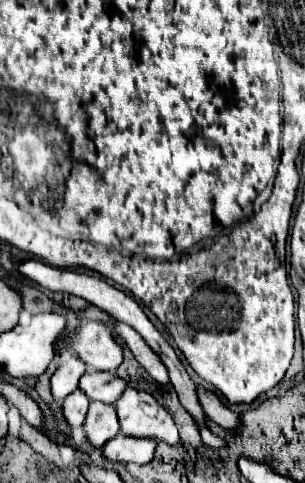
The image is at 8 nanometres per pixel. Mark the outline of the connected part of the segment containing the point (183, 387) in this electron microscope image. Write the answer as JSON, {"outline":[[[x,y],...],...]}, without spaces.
{"outline":[[[24,260],[24,262],[20,262],[20,264],[16,264],[16,272],[22,276],[22,278],[26,278],[26,280],[30,280],[30,282],[34,282],[34,284],[38,284],[38,286],[42,286],[42,288],[46,288],[46,290],[52,290],[52,292],[64,292],[64,294],[72,294],[72,296],[78,296],[78,298],[84,298],[86,302],[90,302],[92,306],[96,306],[96,308],[100,308],[100,310],[104,310],[104,312],[108,312],[112,318],[116,318],[118,322],[124,322],[124,324],[128,324],[128,326],[132,326],[142,338],[144,338],[144,342],[160,356],[160,360],[162,360],[162,364],[166,366],[166,370],[168,370],[168,380],[170,380],[170,384],[174,386],[174,390],[176,390],[176,394],[178,394],[178,400],[180,400],[180,404],[196,418],[196,422],[200,424],[200,434],[202,434],[202,442],[208,446],[208,448],[218,448],[218,446],[224,446],[224,440],[220,438],[220,436],[214,436],[206,426],[204,426],[204,422],[206,422],[206,418],[204,418],[204,414],[202,414],[202,408],[198,406],[198,400],[196,400],[196,394],[194,394],[194,388],[196,388],[196,384],[190,380],[190,376],[186,374],[186,370],[184,370],[184,366],[182,366],[182,362],[178,360],[178,356],[176,356],[176,352],[174,352],[174,348],[162,338],[162,334],[154,328],[154,324],[146,318],[146,314],[142,312],[142,308],[140,308],[140,304],[134,300],[134,298],[130,298],[130,296],[126,296],[124,292],[120,292],[118,288],[114,288],[114,286],[110,286],[106,280],[102,280],[102,278],[98,278],[98,276],[88,276],[88,274],[80,274],[80,272],[74,272],[74,270],[58,270],[58,268],[52,268],[52,266],[46,266],[44,262],[40,262],[40,260]]]}

